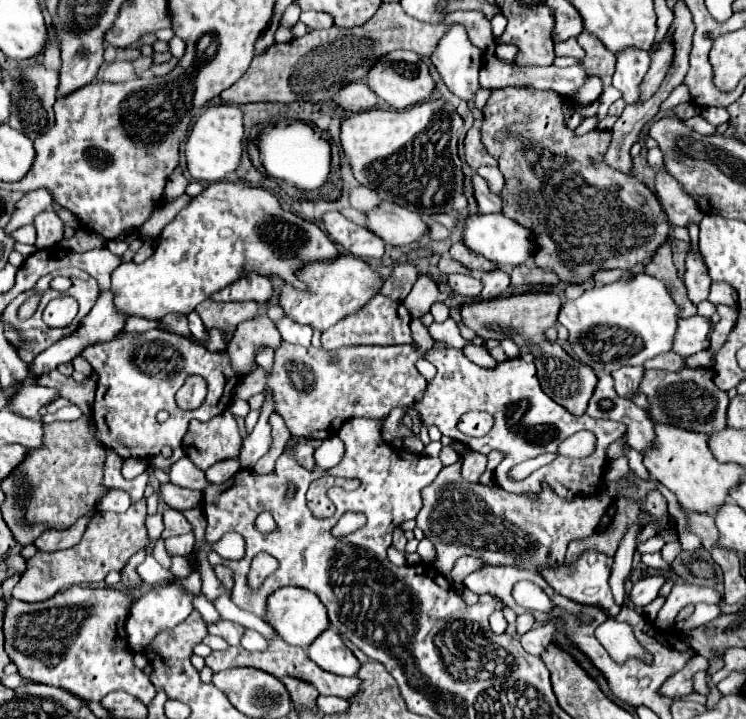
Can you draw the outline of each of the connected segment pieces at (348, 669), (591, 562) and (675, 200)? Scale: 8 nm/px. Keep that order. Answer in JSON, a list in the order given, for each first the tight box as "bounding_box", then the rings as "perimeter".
[{"bounding_box":[307,628,359,676],"perimeter":[[[327,628],[317,636],[307,648],[307,656],[323,670],[339,674],[339,676],[355,676],[359,668],[359,660],[353,652],[343,644],[337,628]]]},{"bounding_box":[537,550,621,616],"perimeter":[[[585,550],[573,564],[543,564],[541,568],[537,568],[537,572],[545,578],[545,582],[559,592],[561,596],[571,598],[573,602],[579,604],[593,604],[603,608],[609,616],[615,616],[621,608],[615,604],[611,588],[609,588],[609,574],[611,574],[611,566],[613,566],[613,558],[599,554],[597,550]]]},{"bounding_box":[655,168,703,226],"perimeter":[[[665,168],[655,172],[655,194],[673,226],[701,222],[703,212],[697,208],[695,200],[685,192],[685,188],[681,188],[681,184]]]}]

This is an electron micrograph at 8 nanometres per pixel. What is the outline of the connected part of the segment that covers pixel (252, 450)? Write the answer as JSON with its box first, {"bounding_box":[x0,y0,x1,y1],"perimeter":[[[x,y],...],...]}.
{"bounding_box":[239,392,273,468],"perimeter":[[[265,392],[265,404],[261,408],[259,422],[253,428],[253,432],[243,438],[243,446],[241,446],[241,454],[239,454],[241,468],[251,468],[269,450],[269,422],[267,422],[267,418],[271,416],[271,412],[273,412],[271,392]]]}

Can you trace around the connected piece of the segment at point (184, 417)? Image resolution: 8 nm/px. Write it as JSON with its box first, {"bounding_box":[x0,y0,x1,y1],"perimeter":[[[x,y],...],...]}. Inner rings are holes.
{"bounding_box":[81,330,243,458],"perimeter":[[[147,330],[143,334],[121,332],[109,342],[91,344],[81,354],[97,372],[97,394],[93,402],[93,426],[97,442],[113,450],[119,458],[151,458],[163,446],[177,448],[193,418],[207,422],[225,412],[233,402],[233,392],[243,372],[231,366],[229,354],[211,354],[183,336],[163,330]],[[199,374],[207,380],[205,402],[195,410],[181,410],[175,402],[177,390],[185,384],[187,376]],[[159,410],[169,412],[169,420],[159,424],[155,420]]]}

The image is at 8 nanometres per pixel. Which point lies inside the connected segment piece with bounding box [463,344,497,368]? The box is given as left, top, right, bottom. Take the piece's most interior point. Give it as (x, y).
(478, 354)

